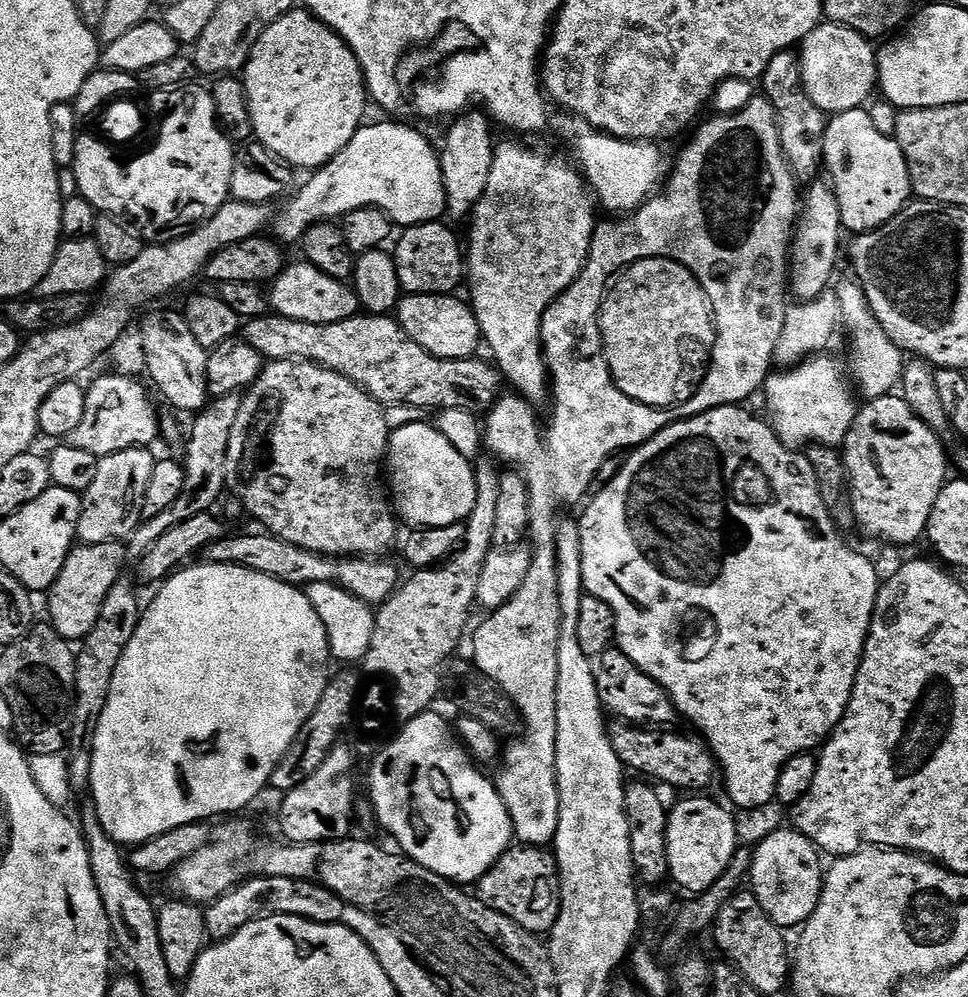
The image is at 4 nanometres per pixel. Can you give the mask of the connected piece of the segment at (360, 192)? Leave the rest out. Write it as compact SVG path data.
M388 122L392 124L365 123L346 142L346 146L328 164L315 169L308 181L301 183L295 189L292 201L284 208L280 216L279 239L285 245L303 241L309 228L315 224L339 221L350 210L377 208L390 217L393 225L401 229L412 228L416 224L430 224L439 221L448 211L446 206L446 186L442 186L442 166L439 151L408 122Z

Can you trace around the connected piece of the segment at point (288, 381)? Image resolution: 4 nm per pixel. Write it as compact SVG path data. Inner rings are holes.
M274 360L265 363L263 374L243 393L238 419L234 421L234 430L230 430L230 446L226 450L227 491L233 492L240 499L241 506L260 523L257 525L263 531L302 550L337 558L383 557L396 544L396 524L398 525L397 513L382 483L382 465L388 455L389 435L385 405L379 404L370 393L359 388L350 378L329 368L323 368L320 364L311 364L308 360Z

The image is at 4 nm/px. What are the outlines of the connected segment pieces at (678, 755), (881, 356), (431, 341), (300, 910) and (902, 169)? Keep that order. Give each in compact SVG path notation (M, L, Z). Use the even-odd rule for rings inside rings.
M616 722L611 725L610 735L614 754L624 763L625 769L641 772L641 777L657 785L669 784L681 788L684 794L700 794L718 780L718 765L712 751L703 739L692 736L679 736L676 730L653 730L648 726L637 726Z
M854 278L847 279L840 285L837 283L834 288L838 296L836 304L840 315L839 323L842 325L842 332L844 330L848 335L847 375L855 391L865 401L893 395L902 378L902 365L905 363L906 353L894 346L894 342L890 342L890 334L886 334L878 318L874 318L874 310L870 310L870 302L866 302L864 287Z
M405 295L398 305L398 319L402 330L434 358L443 360L470 360L482 348L480 323L471 303L459 300L459 295L410 296Z
M252 876L231 888L222 898L207 905L204 908L204 921L209 941L219 942L238 934L242 926L267 916L297 916L319 924L339 924L344 919L345 907L344 901L338 899L330 889L323 888L312 880Z
M864 108L837 112L829 119L822 168L832 179L831 195L834 208L840 212L841 225L852 234L880 228L900 213L913 195L909 168L898 142L879 132Z

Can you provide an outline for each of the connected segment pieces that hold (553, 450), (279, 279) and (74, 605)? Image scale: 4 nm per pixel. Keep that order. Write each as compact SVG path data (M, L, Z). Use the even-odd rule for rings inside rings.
M763 94L753 95L751 102L742 106L742 110L731 114L713 115L713 120L708 120L692 136L692 141L680 152L680 157L676 160L676 165L671 165L662 187L655 194L648 197L635 212L625 215L623 218L608 218L608 221L597 223L596 232L592 236L592 245L588 251L588 261L584 268L578 274L576 281L571 284L555 302L548 307L546 314L542 318L542 330L540 331L540 343L544 353L544 362L548 365L548 374L550 377L550 400L552 404L552 429L545 438L540 433L540 428L536 425L536 420L532 416L520 416L520 404L522 400L519 395L508 394L501 395L500 399L487 409L485 419L482 424L482 444L485 449L501 465L515 470L523 476L528 487L528 527L530 529L530 544L532 547L532 561L530 570L526 570L526 582L518 591L507 600L504 605L495 609L480 625L476 628L476 633L472 636L472 656L476 659L475 671L479 675L485 676L487 680L492 680L500 688L504 695L512 700L512 706L520 714L523 724L522 733L524 740L516 740L512 745L505 747L502 752L502 761L504 760L504 769L497 776L494 776L494 783L506 810L512 819L512 830L515 839L521 845L529 844L535 848L543 848L551 845L556 838L558 830L558 818L560 817L560 795L558 794L558 782L556 781L556 735L558 734L558 714L556 713L556 691L558 690L558 630L560 629L560 607L558 606L558 566L556 565L556 526L560 511L567 504L576 504L580 499L583 501L589 495L594 474L606 462L606 458L623 453L625 450L635 450L649 440L651 436L657 436L663 428L669 424L675 424L677 420L687 420L689 416L696 416L700 412L709 412L712 408L721 408L727 404L743 405L744 400L748 400L752 395L759 393L763 389L764 381L768 379L774 368L776 359L776 347L779 339L782 338L783 327L786 326L788 307L790 305L790 245L794 235L794 225L798 220L798 198L796 202L796 191L798 185L794 173L784 157L782 142L778 138L778 122L776 121L776 111L774 106L764 97ZM646 258L666 258L686 266L698 278L698 282L706 290L710 302L714 306L714 318L716 319L716 338L717 342L712 351L712 362L708 365L708 373L700 384L700 391L695 392L688 399L686 404L679 408L651 408L642 402L634 402L613 382L612 375L608 369L608 363L604 360L604 353L600 343L600 307L604 304L604 297L613 283L614 278L619 277L625 268L631 264L637 264L639 260Z
M289 263L284 271L271 281L270 308L275 315L294 318L298 322L329 324L342 322L361 311L355 288L343 280L330 278L330 274L322 274L322 270L318 270L310 263L299 263Z
M111 540L101 544L77 543L66 558L62 574L52 583L48 592L49 614L52 629L67 641L85 640L102 614L106 594L122 578L120 572L126 565L126 548L123 543Z

